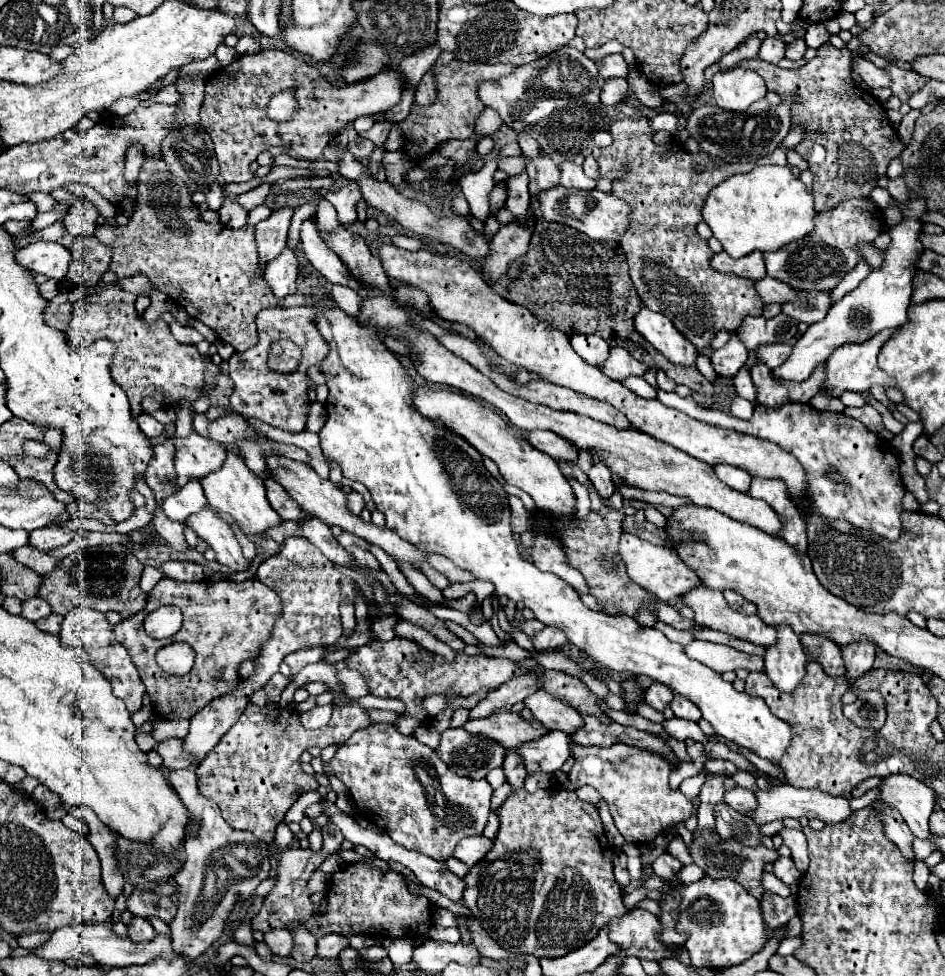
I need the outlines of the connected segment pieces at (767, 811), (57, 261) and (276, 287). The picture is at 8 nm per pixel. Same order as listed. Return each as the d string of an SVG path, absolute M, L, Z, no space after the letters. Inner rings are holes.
M787 783L771 787L767 791L757 791L755 797L757 797L757 809L747 813L747 817L751 817L757 825L765 825L765 823L779 821L785 817L795 817L795 819L815 817L815 819L821 819L823 823L839 823L851 815L849 801L845 797L831 797L827 793L819 793L817 789L795 789ZM791 813L803 813L803 815L791 815Z
M37 241L15 253L15 263L35 275L47 275L49 279L63 279L71 255L59 243Z
M285 249L277 259L267 263L267 269L263 273L265 281L269 283L269 289L277 299L285 299L287 295L295 293L297 289L297 257L291 249Z

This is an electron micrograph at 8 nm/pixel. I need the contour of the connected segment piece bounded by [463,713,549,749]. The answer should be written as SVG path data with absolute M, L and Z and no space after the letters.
M497 713L479 721L467 721L463 727L469 729L469 733L485 735L493 741L499 741L507 749L539 739L545 733L549 733L549 729L541 727L541 723L535 721L535 717L525 719L519 713Z

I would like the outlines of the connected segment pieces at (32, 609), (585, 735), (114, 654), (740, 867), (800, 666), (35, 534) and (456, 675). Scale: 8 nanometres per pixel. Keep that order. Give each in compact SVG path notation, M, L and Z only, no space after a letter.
M31 597L27 601L23 601L23 611L21 611L21 617L25 617L27 621L37 621L41 617L47 617L51 615L51 607L47 605L47 601L43 599L37 599L37 597Z
M585 717L585 725L583 725L583 729L579 729L579 733L575 733L573 743L577 743L577 745L597 745L597 747L627 743L627 745L647 749L651 753L661 755L675 769L679 769L679 763L681 763L663 739L659 739L655 735L649 735L649 733L643 733L639 729L633 729L633 727L623 727L619 723L603 725L599 721L595 721L595 717Z
M87 607L73 609L73 611L69 611L63 617L59 635L61 635L63 645L67 645L67 647L81 647L89 655L91 665L103 673L103 677L111 683L113 693L119 699L125 701L125 705L127 705L127 709L131 713L137 713L141 709L141 699L145 695L145 685L139 679L139 673L137 673L135 665L131 663L131 657L129 657L127 649L115 641L113 625L105 619L105 613L99 613L99 611L87 609Z
M695 829L695 831L693 831L693 843L689 845L689 853L691 853L691 857L693 857L693 863L699 865L711 879L731 877L733 881L737 881L739 885L743 885L753 897L759 899L759 897L763 895L763 883L761 883L763 865L777 861L777 859L779 859L779 853L777 853L775 849L765 849L763 845L745 847L745 845L737 843L735 839L729 839L729 845L713 845L715 841L723 843L723 839L721 839L715 831Z
M777 625L777 643L765 649L765 673L781 691L795 691L805 673L807 655L803 653L799 637L789 625Z
M41 527L41 529L31 531L29 545L39 551L49 551L59 545L67 545L77 535L79 535L79 531L67 531L63 527Z
M395 637L391 641L379 641L379 643L371 641L371 645L353 649L345 657L345 663L349 669L357 669L365 677L367 689L371 695L383 697L383 699L387 697L401 699L405 703L405 711L393 723L393 727L401 735L413 735L417 727L431 723L431 717L421 707L421 701L429 695L453 691L459 697L471 697L483 689L497 689L503 683L511 681L513 677L529 673L529 669L517 665L511 659L493 659L483 655L469 657L459 653L453 661L447 661L445 657L427 651L419 643L405 637Z

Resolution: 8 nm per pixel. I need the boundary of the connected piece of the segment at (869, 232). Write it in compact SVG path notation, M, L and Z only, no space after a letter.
M869 197L845 201L843 205L839 205L839 209L831 209L827 213L815 215L815 229L807 237L801 237L799 241L787 243L783 249L765 253L763 257L765 257L765 265L767 265L767 275L787 283L793 289L801 289L801 291L831 291L831 289L837 287L841 277L845 277L857 265L859 255L855 253L855 245L859 241L873 241L883 229L885 229L883 213L879 211L879 207Z

